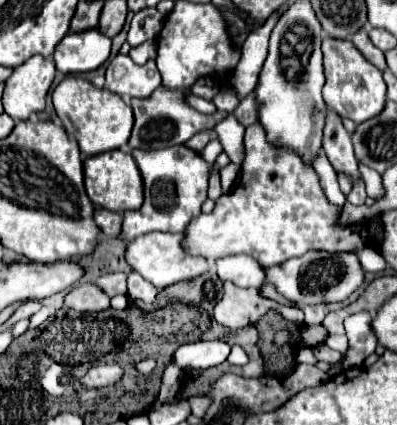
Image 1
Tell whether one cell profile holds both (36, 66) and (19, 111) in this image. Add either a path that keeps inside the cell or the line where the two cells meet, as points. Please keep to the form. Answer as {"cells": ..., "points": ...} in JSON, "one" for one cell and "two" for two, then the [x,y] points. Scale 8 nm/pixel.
{"cells":"one","points":[[30,90]]}

